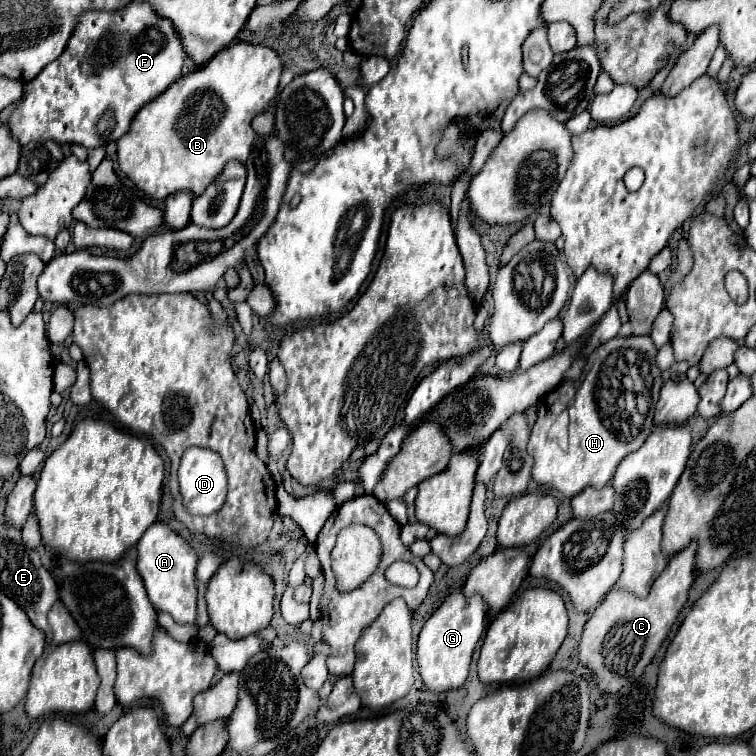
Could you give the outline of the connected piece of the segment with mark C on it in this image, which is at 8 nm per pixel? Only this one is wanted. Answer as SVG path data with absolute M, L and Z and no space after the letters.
M691 542L687 548L677 552L651 586L647 598L637 598L627 590L613 588L589 616L577 648L577 660L595 674L597 686L603 692L617 694L625 684L637 680L653 660L677 620L677 614L687 602L689 588L695 580L695 550L697 546Z

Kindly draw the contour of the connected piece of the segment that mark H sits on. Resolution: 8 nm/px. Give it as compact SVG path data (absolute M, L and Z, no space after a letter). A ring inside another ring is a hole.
M629 336L629 338L613 338L599 348L593 350L589 356L589 370L585 374L585 380L581 388L577 390L575 400L567 408L569 412L569 444L563 450L555 438L549 438L547 442L539 443L537 440L529 440L528 452L535 458L533 464L533 480L539 486L553 488L561 492L567 498L573 498L579 494L583 488L603 488L611 478L617 468L617 464L647 440L647 436L653 430L653 410L659 398L661 390L661 370L655 364L657 348L653 346L653 340L649 336ZM625 378L631 378L635 384L635 392L629 392L627 386L623 384Z

